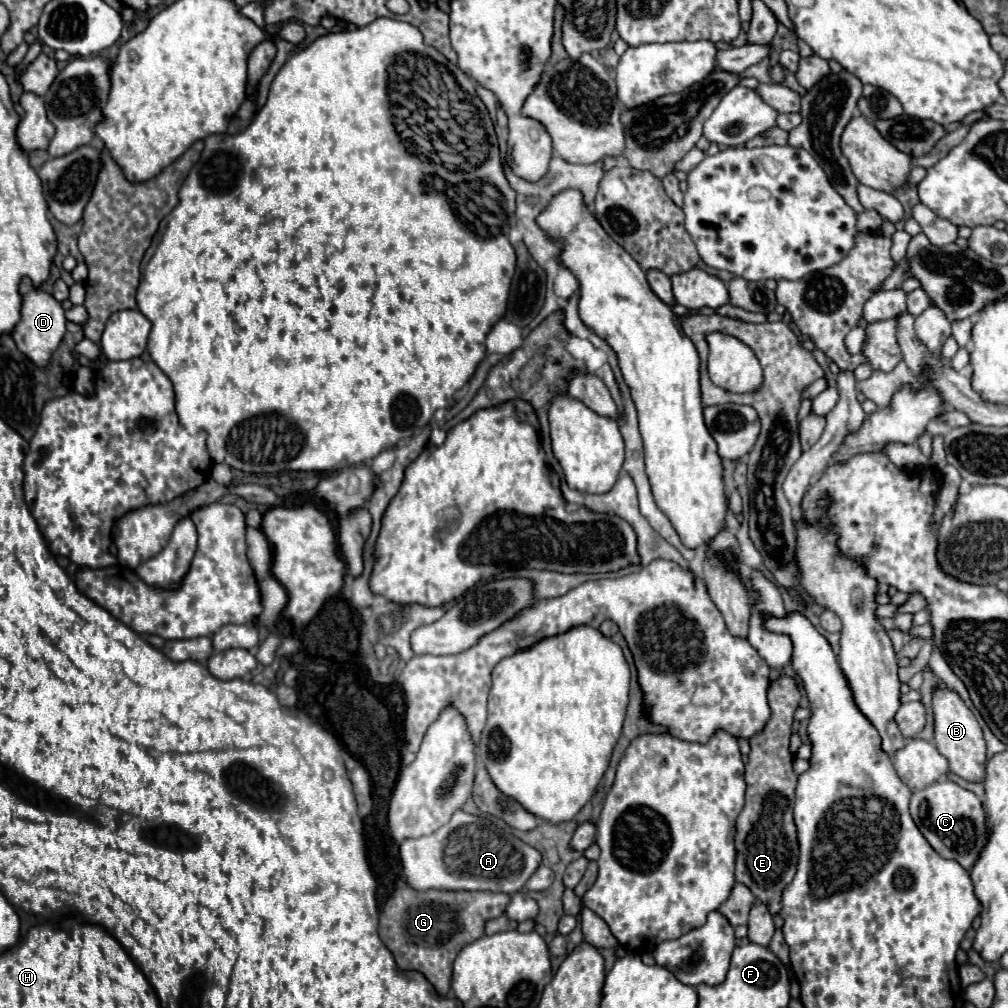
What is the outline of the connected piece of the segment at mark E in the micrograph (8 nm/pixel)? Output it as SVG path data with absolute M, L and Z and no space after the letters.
M780 677L770 683L768 705L772 717L756 737L750 737L750 755L746 763L746 805L736 821L736 881L744 883L754 897L768 907L772 915L780 911L782 889L792 881L798 863L798 841L792 819L794 789L798 777L792 773L792 755L788 751L792 735L792 717L800 701L796 681Z

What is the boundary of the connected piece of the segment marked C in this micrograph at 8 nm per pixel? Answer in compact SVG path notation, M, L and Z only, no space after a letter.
M942 779L920 791L914 791L910 799L910 815L920 833L926 837L926 841L942 857L958 861L964 869L970 869L974 865L974 861L986 845L988 825L982 801L972 791L960 787L954 781Z

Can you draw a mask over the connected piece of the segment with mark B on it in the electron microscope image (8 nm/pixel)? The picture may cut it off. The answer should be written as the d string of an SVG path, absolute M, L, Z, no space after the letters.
M932 689L932 711L934 711L934 741L938 751L948 759L948 769L966 781L984 781L986 777L986 743L982 729L974 713L966 707L962 697L954 689Z

